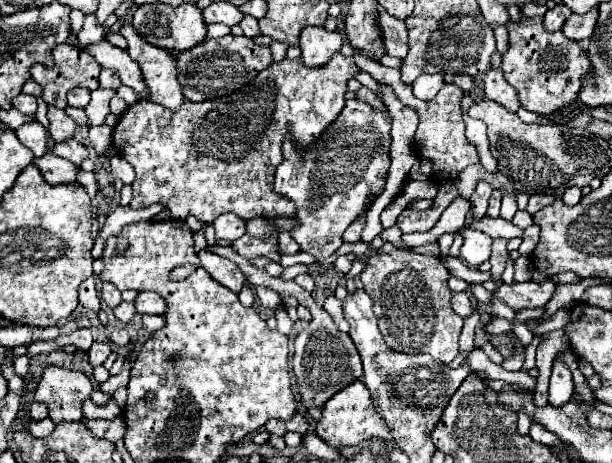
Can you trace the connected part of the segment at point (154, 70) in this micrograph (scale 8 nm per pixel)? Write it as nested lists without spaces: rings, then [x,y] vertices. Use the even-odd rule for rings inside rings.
[[[132,24],[124,26],[120,34],[128,40],[128,54],[140,64],[142,78],[148,94],[140,100],[152,100],[168,110],[180,110],[184,104],[182,86],[178,82],[178,68],[174,58],[170,58],[162,48],[146,44],[134,30]]]

